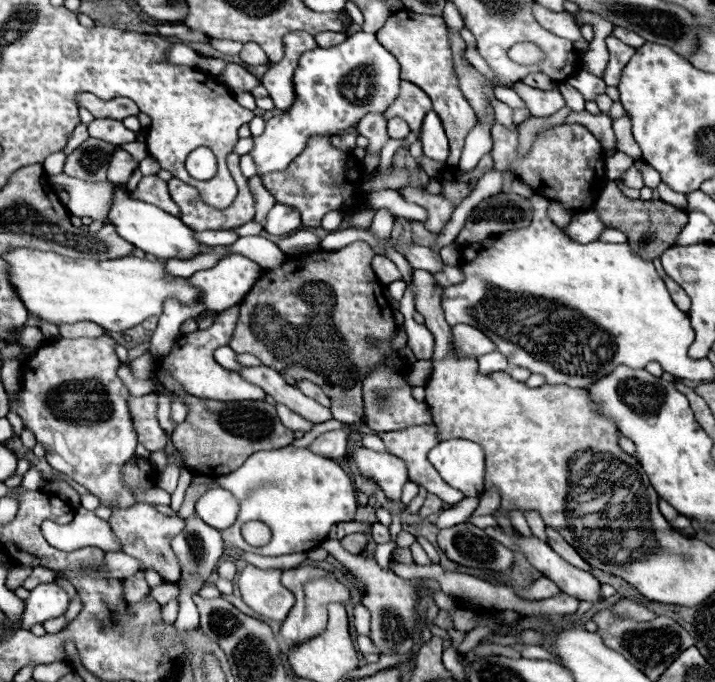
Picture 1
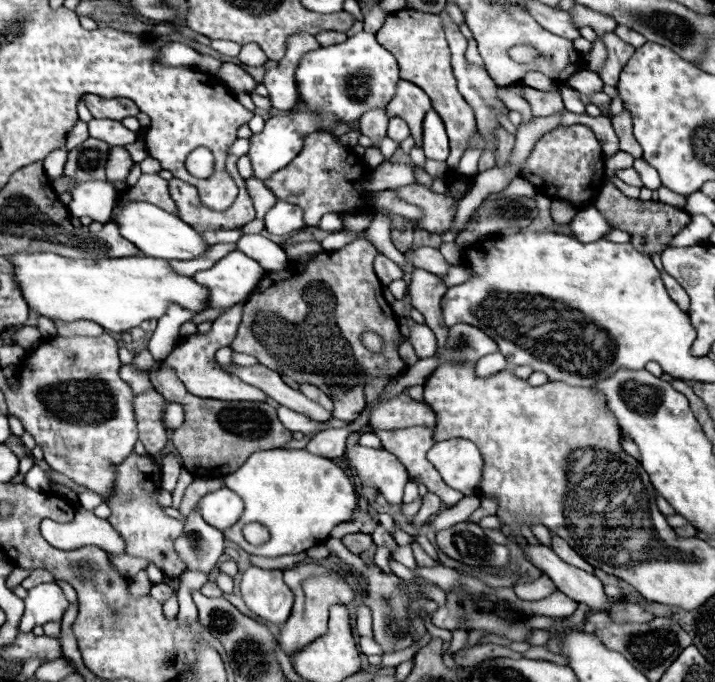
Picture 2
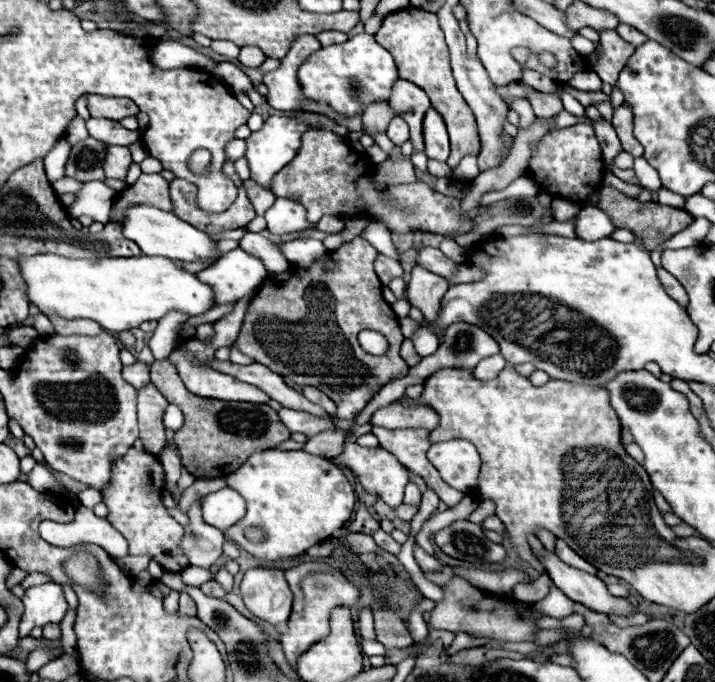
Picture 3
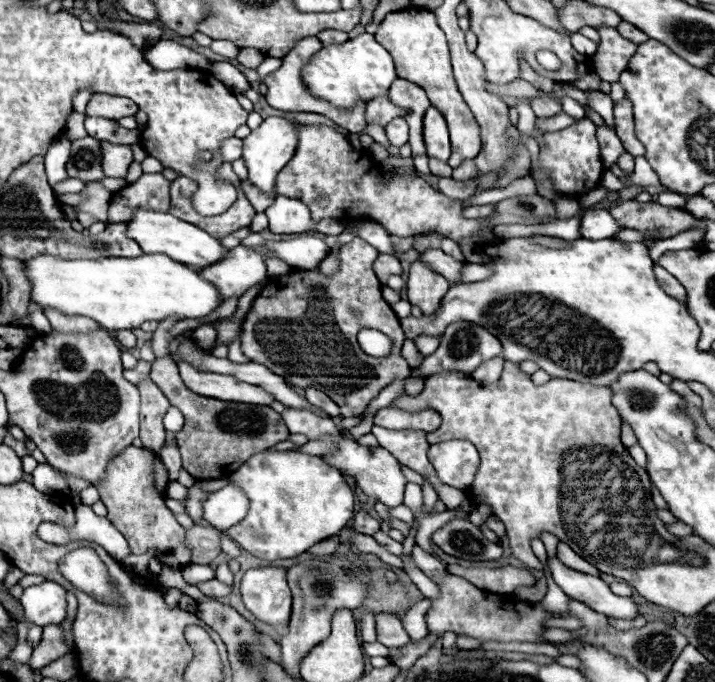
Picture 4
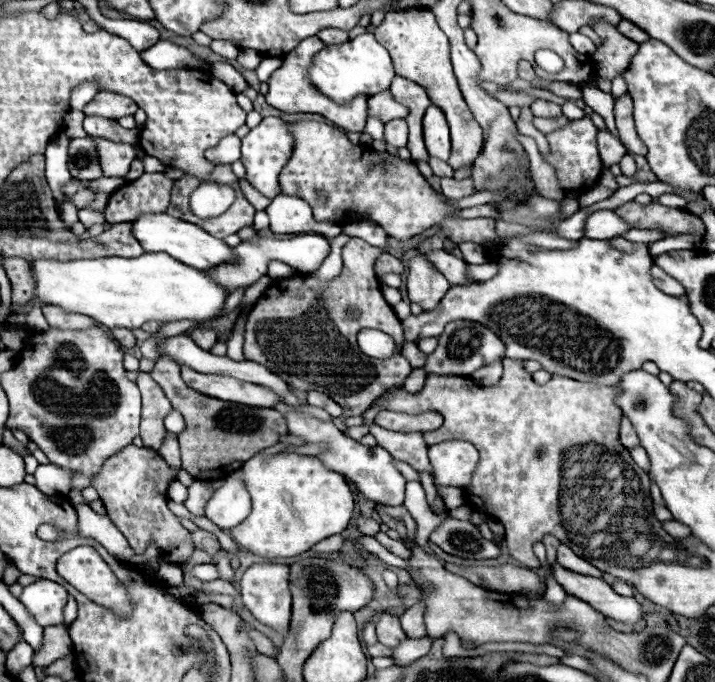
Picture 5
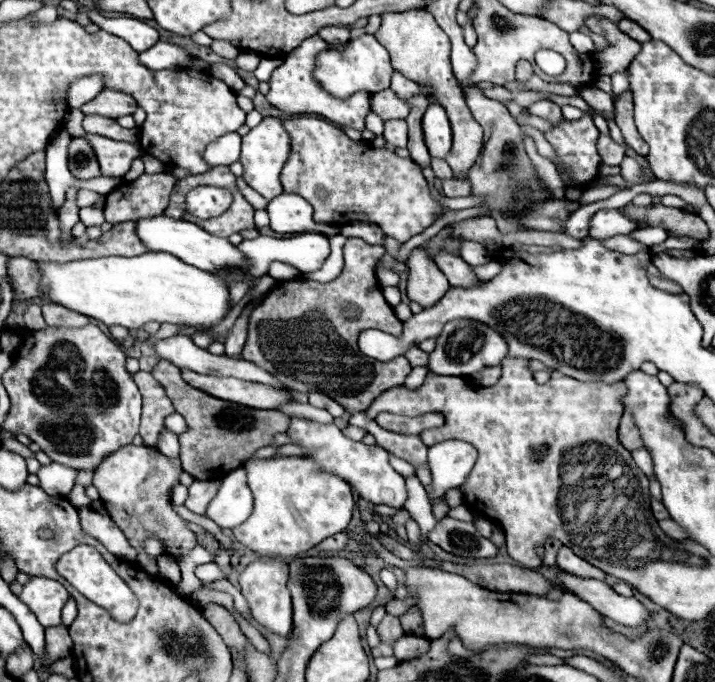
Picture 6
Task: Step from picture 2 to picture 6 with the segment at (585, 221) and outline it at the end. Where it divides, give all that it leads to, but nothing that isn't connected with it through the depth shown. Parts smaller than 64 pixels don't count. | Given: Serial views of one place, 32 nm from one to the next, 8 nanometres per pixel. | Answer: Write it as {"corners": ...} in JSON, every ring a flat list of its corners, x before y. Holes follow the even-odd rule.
{"corners":[[622,208,614,210,598,210,590,220,590,234,592,238,610,238,616,234,630,234,630,230,638,230,638,222,632,220]]}

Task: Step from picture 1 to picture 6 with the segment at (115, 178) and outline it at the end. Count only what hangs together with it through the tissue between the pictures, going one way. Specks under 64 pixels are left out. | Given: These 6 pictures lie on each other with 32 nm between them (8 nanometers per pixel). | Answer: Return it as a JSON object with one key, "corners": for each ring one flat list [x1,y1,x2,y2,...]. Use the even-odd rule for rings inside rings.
{"corners":[[86,134,84,138,94,146,92,150,96,152,96,160,104,176,122,178,130,170,132,160,142,156,140,146,132,146,130,142,112,142,98,134]]}

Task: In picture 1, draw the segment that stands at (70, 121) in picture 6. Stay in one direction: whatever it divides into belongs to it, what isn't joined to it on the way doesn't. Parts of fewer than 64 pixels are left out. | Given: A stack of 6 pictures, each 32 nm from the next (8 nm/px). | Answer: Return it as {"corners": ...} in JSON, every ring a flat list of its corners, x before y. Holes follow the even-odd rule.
{"corners":[[78,124,76,128,74,128,74,132,72,132,72,136,68,138,68,144,66,144,66,148,64,148,64,152,66,154,70,154,74,148,78,148,84,140,88,140,88,130,86,130,86,126,84,124]]}

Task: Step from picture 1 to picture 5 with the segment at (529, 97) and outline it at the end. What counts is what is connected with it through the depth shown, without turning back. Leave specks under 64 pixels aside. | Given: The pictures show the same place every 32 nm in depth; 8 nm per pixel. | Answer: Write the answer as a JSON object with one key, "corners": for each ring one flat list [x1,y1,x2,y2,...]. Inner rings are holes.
{"corners":[[536,100,530,106,530,110,532,110,534,116,540,116,540,118,558,118,558,116,562,116,560,106,554,104,554,102,548,102,548,100]]}

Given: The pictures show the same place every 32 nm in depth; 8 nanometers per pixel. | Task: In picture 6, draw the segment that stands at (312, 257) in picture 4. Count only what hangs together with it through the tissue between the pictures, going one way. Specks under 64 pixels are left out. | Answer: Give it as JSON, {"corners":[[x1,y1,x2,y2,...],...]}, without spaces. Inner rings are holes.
{"corners":[[304,232,304,234,296,234,294,238,258,236,254,240,244,240,238,248,250,258,252,264,250,264,248,272,230,272,230,274,220,272,218,276,226,284,230,284,230,282,254,282,256,278,260,278,260,276,264,276,268,272,270,262,286,262,286,264,296,266,300,272,314,272,314,270,320,270,322,264,324,264,324,260,330,256,328,238,324,234,318,234,318,232]]}

